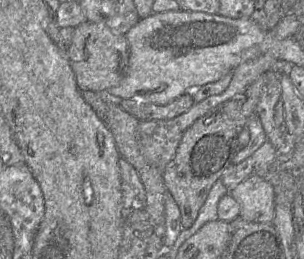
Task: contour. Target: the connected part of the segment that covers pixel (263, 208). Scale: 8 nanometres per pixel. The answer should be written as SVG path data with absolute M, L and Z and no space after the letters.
M253 174L229 193L240 204L240 216L243 219L273 223L276 194L270 180Z

